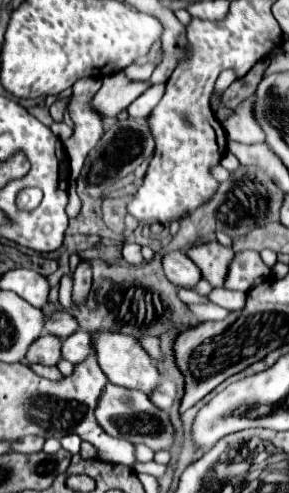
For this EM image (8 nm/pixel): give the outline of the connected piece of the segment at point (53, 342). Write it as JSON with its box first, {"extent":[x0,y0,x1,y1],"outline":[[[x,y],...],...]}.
{"extent":[27,335,63,365],"outline":[[[43,335],[39,337],[27,353],[27,363],[41,363],[41,365],[57,365],[61,357],[61,345],[63,341],[55,335]]]}

